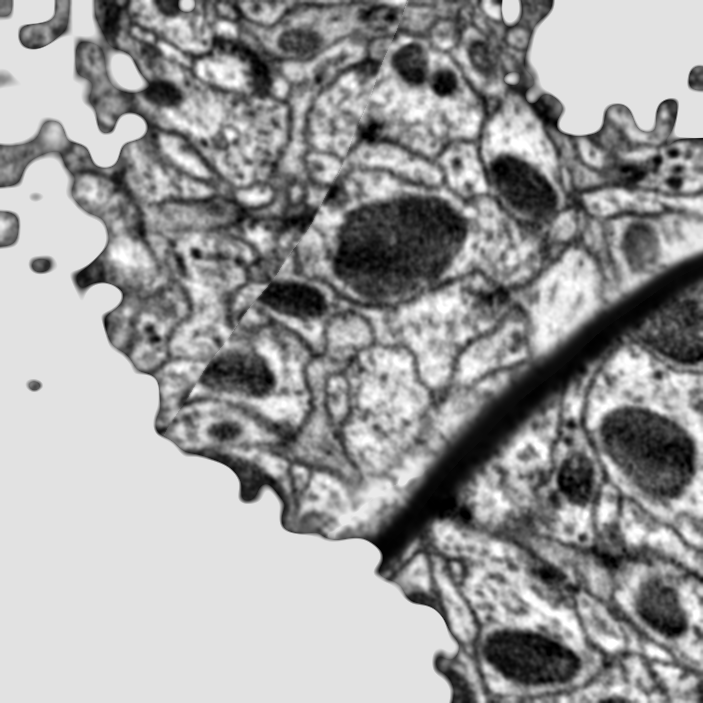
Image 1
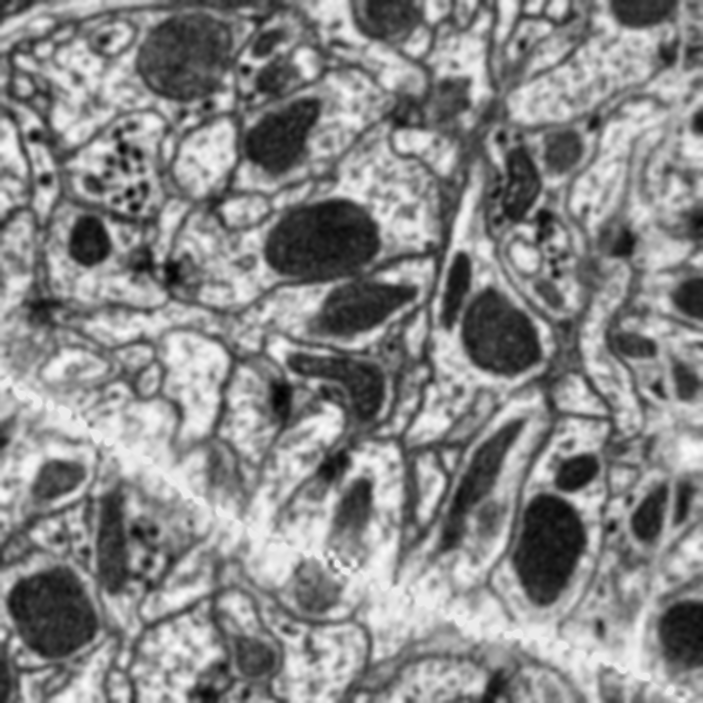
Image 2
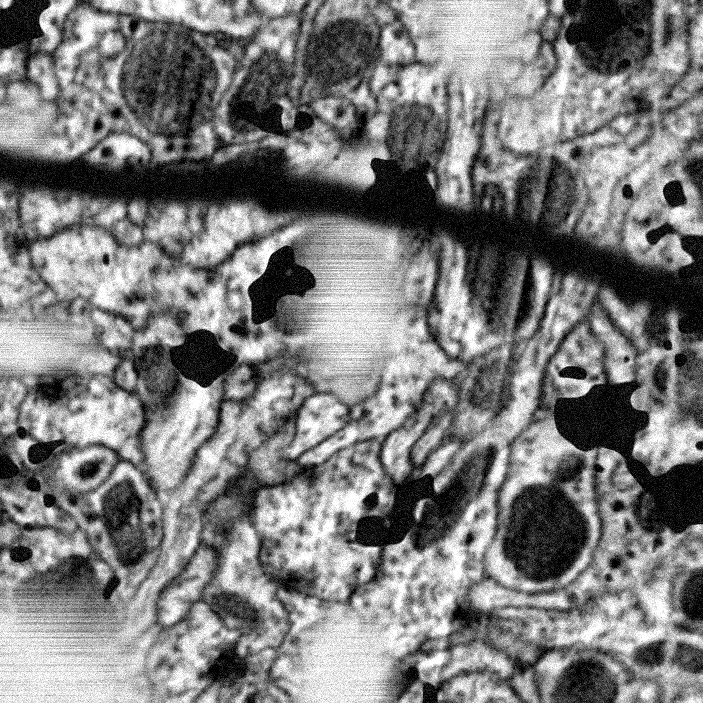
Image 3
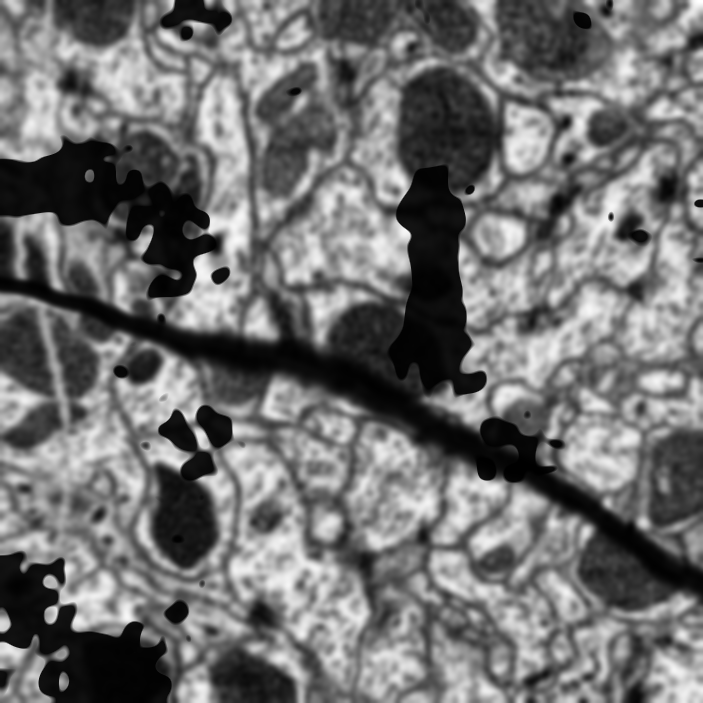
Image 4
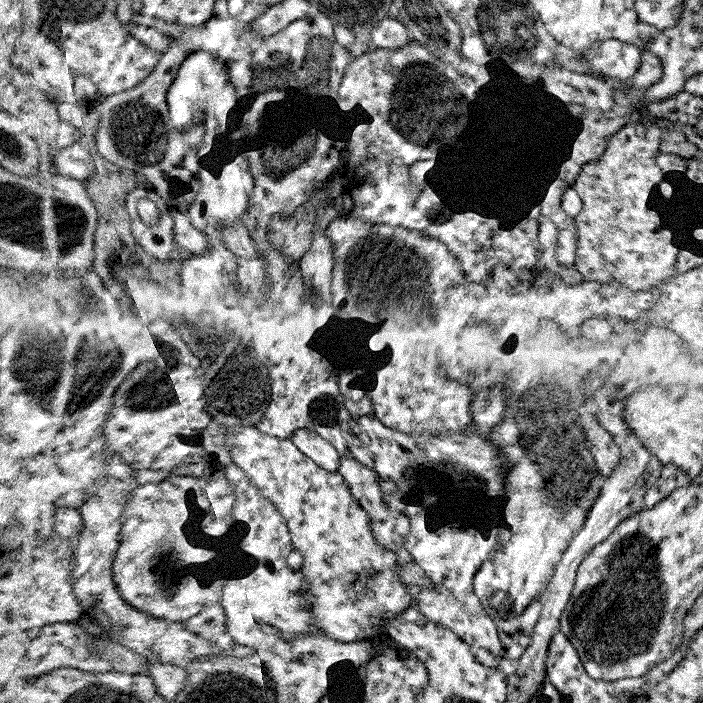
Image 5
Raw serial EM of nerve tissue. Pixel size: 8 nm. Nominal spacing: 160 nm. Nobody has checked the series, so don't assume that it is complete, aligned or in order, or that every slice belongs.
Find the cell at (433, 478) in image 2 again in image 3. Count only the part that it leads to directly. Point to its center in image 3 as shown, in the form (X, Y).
(438, 428)

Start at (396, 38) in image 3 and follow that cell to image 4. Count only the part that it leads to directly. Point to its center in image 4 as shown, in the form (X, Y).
(295, 35)

